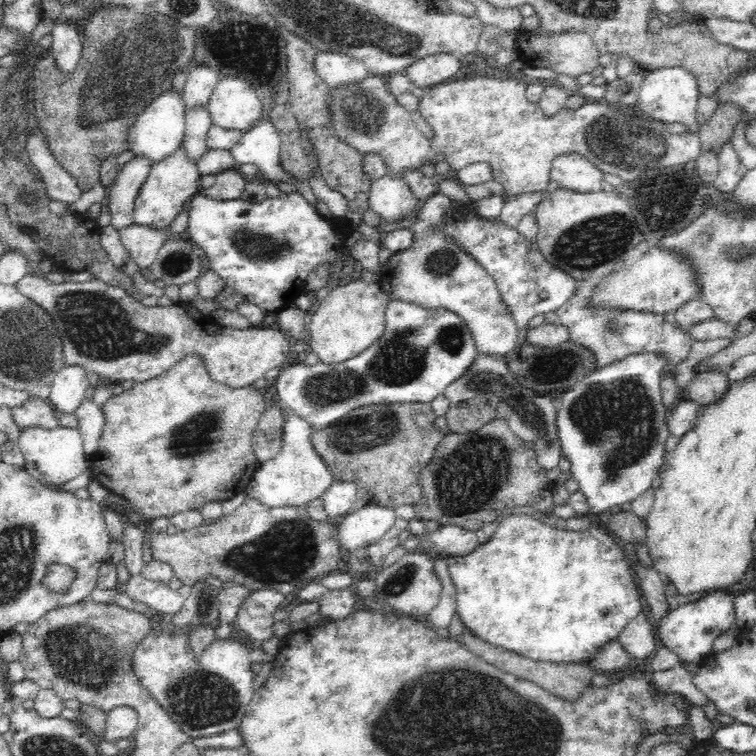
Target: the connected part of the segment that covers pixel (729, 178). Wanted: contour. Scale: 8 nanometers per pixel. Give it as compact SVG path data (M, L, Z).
M726 141L718 152L719 172L716 180L710 187L718 193L730 193L730 190L740 183L741 176L746 172L746 167L740 163L736 150L731 141Z

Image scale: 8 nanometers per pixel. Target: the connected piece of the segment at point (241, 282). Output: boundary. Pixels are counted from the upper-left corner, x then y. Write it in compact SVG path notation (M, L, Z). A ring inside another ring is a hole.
M295 191L291 194L280 194L278 198L267 198L260 203L254 203L246 200L213 200L208 196L203 196L200 192L195 195L191 201L185 206L188 211L188 222L187 222L187 230L185 233L185 238L189 240L193 240L193 244L197 244L203 251L207 260L210 262L211 269L220 277L226 284L244 296L244 300L248 302L252 302L252 304L258 305L261 310L266 314L275 314L277 311L280 311L283 308L290 307L292 303L297 299L300 293L305 290L305 282L306 278L308 278L308 274L318 266L318 264L322 264L322 262L334 262L336 260L336 256L338 256L338 252L340 252L340 248L344 246L344 240L346 240L346 236L348 233L352 234L354 232L353 226L351 226L345 218L342 220L338 220L336 222L336 228L334 228L334 224L332 222L328 222L328 220L324 220L324 218L320 218L316 212L314 212L314 208L310 208L308 204L306 204L306 200L304 200L303 196L300 196L300 193Z

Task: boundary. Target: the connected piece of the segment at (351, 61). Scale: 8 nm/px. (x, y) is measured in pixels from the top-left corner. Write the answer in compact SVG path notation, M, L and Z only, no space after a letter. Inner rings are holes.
M317 51L314 67L316 75L330 89L363 82L369 74L362 61L334 51Z

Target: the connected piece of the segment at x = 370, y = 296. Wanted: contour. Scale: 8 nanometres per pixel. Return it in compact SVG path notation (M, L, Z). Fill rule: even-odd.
M356 279L343 286L334 287L328 294L324 294L320 303L312 310L308 322L308 336L310 336L310 350L318 354L320 362L336 364L348 358L354 358L362 350L376 343L385 330L385 312L389 302L388 295L382 290L378 282L367 283Z

